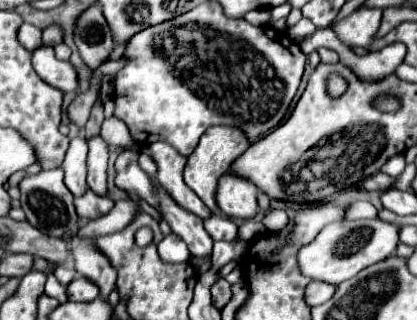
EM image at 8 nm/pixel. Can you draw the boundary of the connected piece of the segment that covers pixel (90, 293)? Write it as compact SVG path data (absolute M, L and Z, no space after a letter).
M85 277L73 279L73 281L69 283L69 287L67 287L67 297L69 297L69 301L93 301L93 299L97 299L97 295L99 295L97 285L93 285L93 283L91 283L89 279L85 279Z

